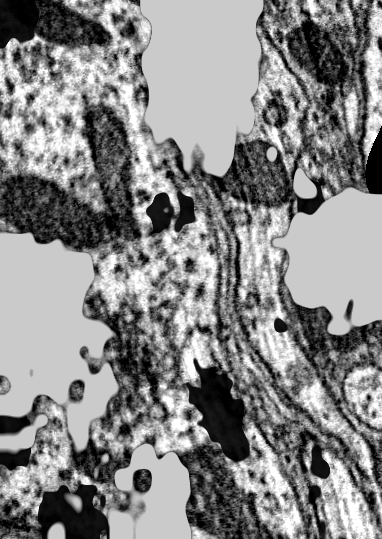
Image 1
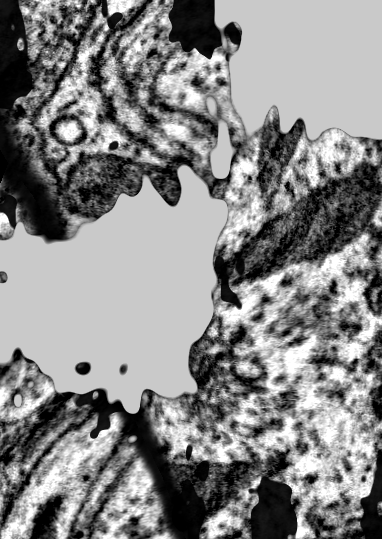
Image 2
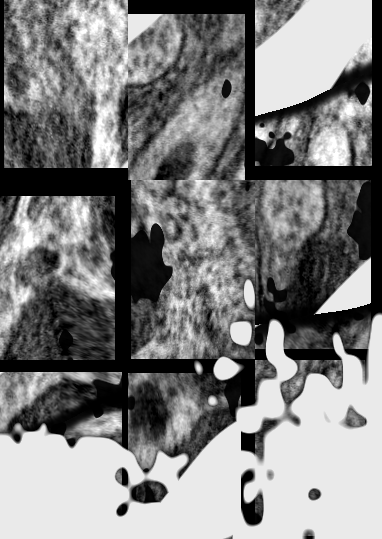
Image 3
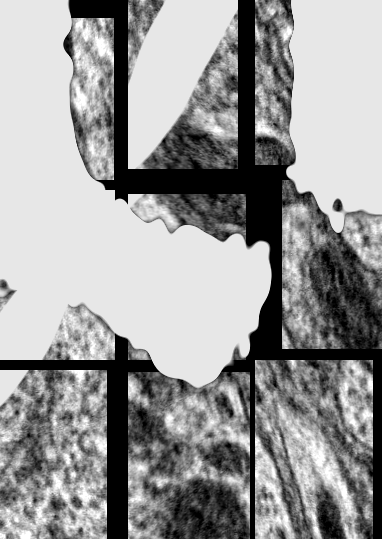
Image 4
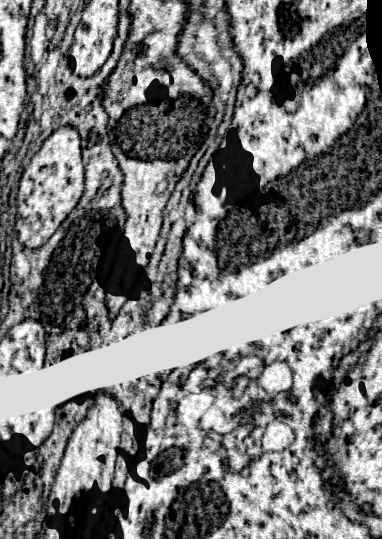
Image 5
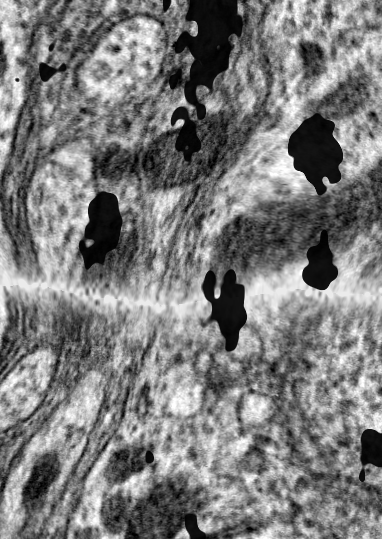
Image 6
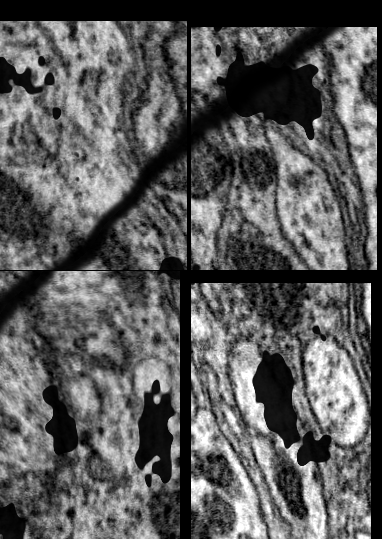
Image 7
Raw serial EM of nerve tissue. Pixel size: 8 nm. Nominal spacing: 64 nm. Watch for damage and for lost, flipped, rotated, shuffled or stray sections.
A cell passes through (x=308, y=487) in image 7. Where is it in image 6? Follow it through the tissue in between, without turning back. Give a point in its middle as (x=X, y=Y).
(x=37, y=473)

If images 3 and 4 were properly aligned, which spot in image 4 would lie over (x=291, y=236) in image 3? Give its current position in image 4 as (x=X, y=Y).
(x=369, y=255)

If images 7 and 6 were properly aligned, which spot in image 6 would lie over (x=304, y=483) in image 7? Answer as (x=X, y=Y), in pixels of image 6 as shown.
(x=31, y=465)

